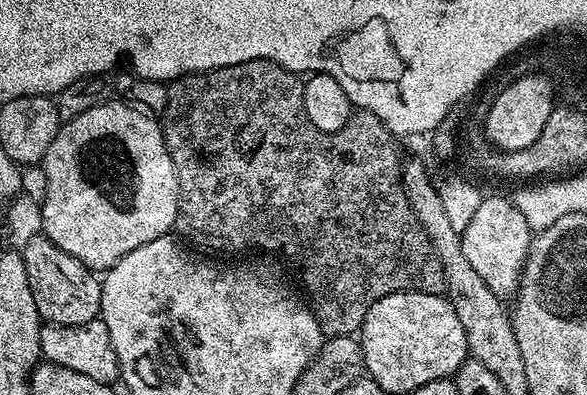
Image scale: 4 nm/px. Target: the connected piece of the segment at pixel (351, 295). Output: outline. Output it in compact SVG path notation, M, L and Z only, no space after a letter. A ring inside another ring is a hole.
M250 61L176 77L167 85L167 102L161 124L165 147L169 151L169 159L173 159L173 167L179 184L179 210L175 220L178 236L183 239L188 237L192 241L190 242L192 246L200 245L203 248L200 250L203 251L224 249L227 253L239 253L242 249L264 249L267 253L283 253L284 259L299 272L299 277L303 280L303 289L311 296L310 308L315 314L321 331L327 337L350 337L358 334L369 307L373 307L377 299L385 299L385 295L442 294L446 290L447 284L439 257L429 243L425 231L419 227L419 221L415 218L415 213L411 210L403 190L401 160L399 161L399 149L395 146L396 138L390 129L384 127L381 119L377 119L377 115L355 111L352 112L349 123L341 127L341 131L332 133L317 131L317 127L309 123L309 115L305 115L303 81L296 74L272 61Z

